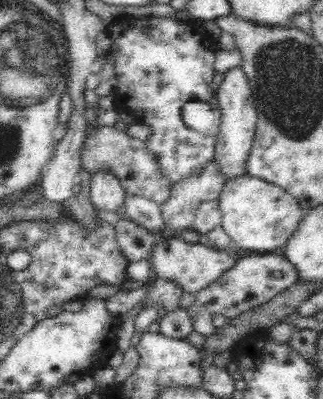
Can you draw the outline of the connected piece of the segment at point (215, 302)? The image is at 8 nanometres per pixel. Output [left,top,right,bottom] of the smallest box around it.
[185,250,297,335]

